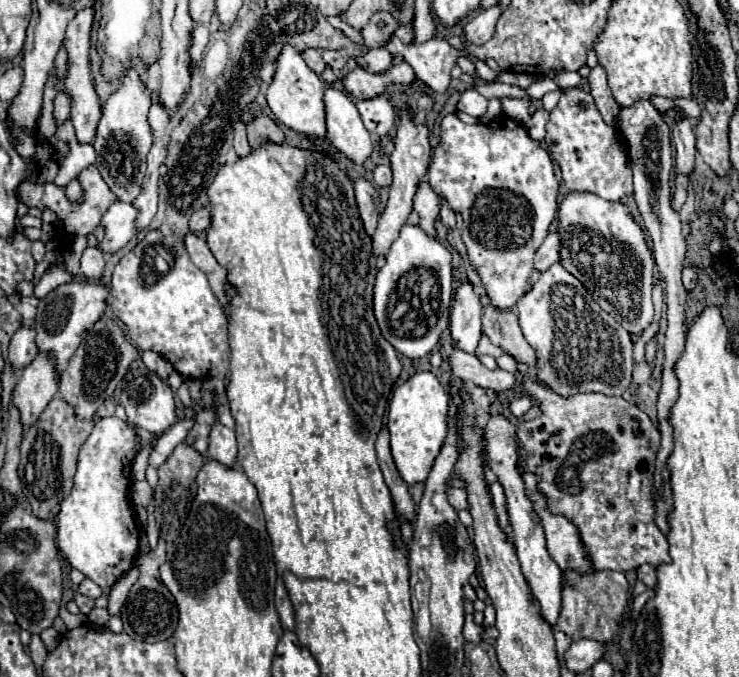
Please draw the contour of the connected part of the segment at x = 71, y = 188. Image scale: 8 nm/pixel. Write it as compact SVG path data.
M73 178L65 186L65 192L67 192L67 200L71 200L71 202L83 202L83 188L79 184L79 178Z

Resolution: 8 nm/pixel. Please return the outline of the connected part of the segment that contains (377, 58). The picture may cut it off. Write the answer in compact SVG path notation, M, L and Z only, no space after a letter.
M385 48L367 52L367 70L369 72L385 72L391 66L391 54Z

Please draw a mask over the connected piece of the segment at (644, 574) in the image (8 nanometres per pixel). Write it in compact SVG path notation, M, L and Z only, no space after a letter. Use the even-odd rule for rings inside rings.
M643 564L637 568L637 578L647 584L647 588L653 588L657 584L657 578L655 578L655 566L651 564Z

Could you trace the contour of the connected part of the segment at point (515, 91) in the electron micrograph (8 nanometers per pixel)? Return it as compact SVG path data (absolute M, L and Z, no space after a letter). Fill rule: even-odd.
M487 83L475 87L475 89L488 100L494 97L514 97L517 99L523 99L526 97L525 89L518 86L511 86L502 83Z

